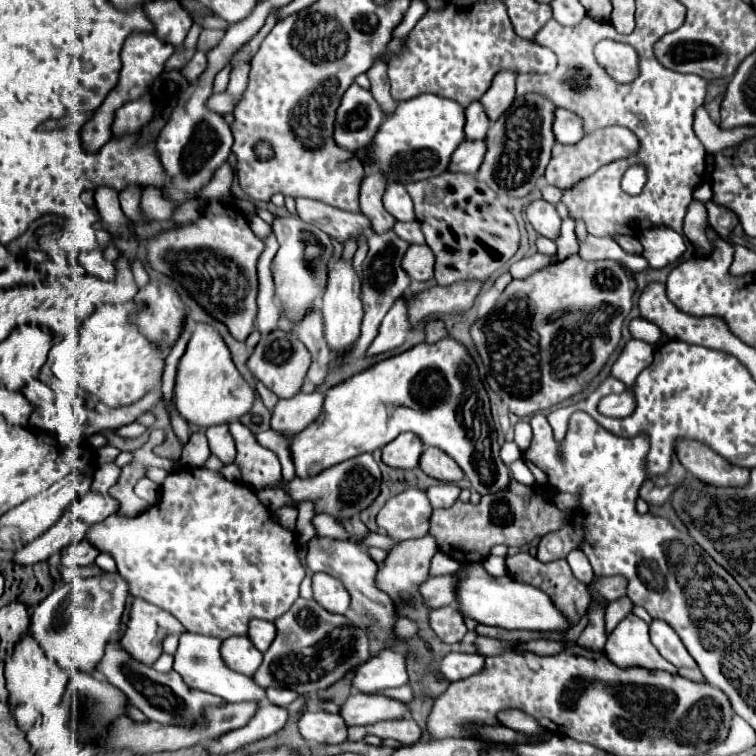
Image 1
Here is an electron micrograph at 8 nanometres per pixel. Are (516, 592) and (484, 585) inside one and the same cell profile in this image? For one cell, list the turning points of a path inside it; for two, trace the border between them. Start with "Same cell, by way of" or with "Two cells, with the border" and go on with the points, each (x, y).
Same cell, by way of (500, 593)

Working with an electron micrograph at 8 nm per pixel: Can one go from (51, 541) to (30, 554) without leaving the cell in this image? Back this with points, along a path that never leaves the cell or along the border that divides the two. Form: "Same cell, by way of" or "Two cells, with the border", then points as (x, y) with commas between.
Same cell, by way of (38, 548)

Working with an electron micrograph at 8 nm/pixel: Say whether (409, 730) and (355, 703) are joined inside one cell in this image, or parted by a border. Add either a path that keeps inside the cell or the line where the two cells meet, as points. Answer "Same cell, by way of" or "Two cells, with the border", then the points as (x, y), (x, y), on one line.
Two cells, with the border (367, 726), (372, 725), (376, 722), (385, 722), (386, 720), (402, 719), (410, 716)

